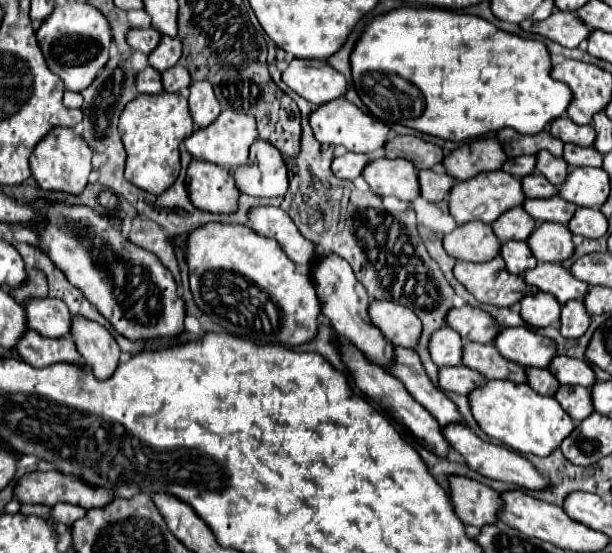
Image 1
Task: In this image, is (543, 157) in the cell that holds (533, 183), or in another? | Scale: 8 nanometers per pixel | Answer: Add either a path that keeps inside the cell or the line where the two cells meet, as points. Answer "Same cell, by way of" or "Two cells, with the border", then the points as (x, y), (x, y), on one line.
Two cells, with the border (535, 173), (540, 173), (542, 176), (544, 176), (546, 180), (548, 180), (550, 184), (554, 184), (554, 186), (558, 187)

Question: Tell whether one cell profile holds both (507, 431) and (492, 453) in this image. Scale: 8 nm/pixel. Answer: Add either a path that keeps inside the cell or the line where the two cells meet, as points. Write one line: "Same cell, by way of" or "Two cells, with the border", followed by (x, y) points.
Two cells, with the border (499, 443), (501, 443), (501, 445), (507, 446), (508, 448), (511, 448), (512, 450), (515, 450), (516, 452), (519, 452), (520, 454), (525, 455)

